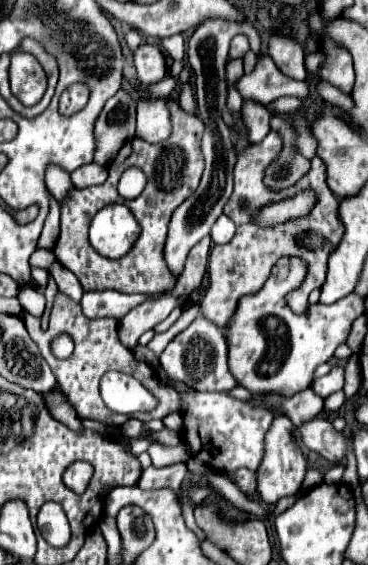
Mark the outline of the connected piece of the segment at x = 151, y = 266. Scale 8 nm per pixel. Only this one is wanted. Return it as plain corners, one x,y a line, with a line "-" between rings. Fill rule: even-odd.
167,102
167,104
171,110
173,132
171,132
171,138
163,146
149,144
141,138
129,140
119,150
115,160
109,164
109,178
103,184
89,186
89,188
71,188
67,198
61,202
61,232
59,232
59,240
53,252
55,252
55,258
63,266
69,266
69,270
79,278
84,291
117,290
125,294
139,294
139,292
163,292
175,286
175,280
171,278
171,272
167,270
167,264
163,262
163,244
167,238
167,226
169,226
169,218
173,210
195,190
195,186
199,186
199,180
201,180
203,122
201,118
187,114
177,102
-
131,166
141,168
147,176
147,186
143,194
135,200
125,202
137,216
143,232
127,256
119,260
107,260
99,256
89,244
89,238
87,238
89,222
91,222
91,216
95,216
95,212
99,212
103,206
115,200
125,200
117,192
117,182
121,174

